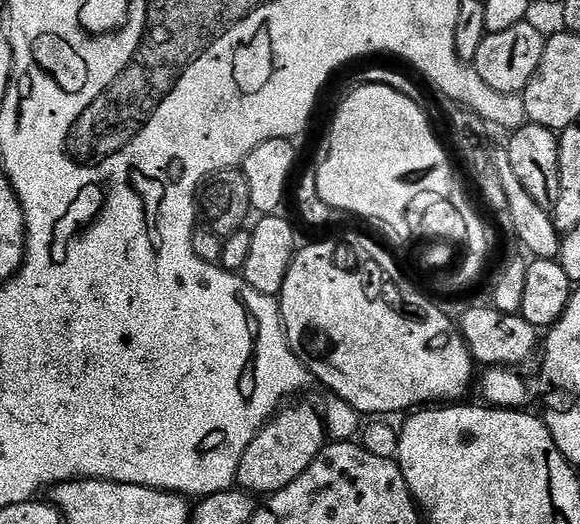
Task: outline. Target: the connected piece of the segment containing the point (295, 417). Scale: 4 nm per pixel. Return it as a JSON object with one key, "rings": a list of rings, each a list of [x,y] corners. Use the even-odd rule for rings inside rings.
{"rings":[[[293,403],[283,406],[264,424],[240,461],[237,486],[255,497],[269,497],[292,485],[292,481],[296,481],[296,477],[316,461],[328,442],[323,412],[319,408],[317,411],[310,403]]]}

